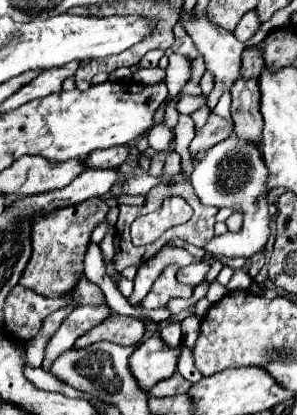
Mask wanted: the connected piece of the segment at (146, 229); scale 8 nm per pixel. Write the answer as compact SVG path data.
M169 197L167 201L163 201L161 209L143 215L131 223L133 245L153 243L157 237L161 237L163 231L189 221L191 215L193 209L187 205L187 201L183 201L181 197Z

